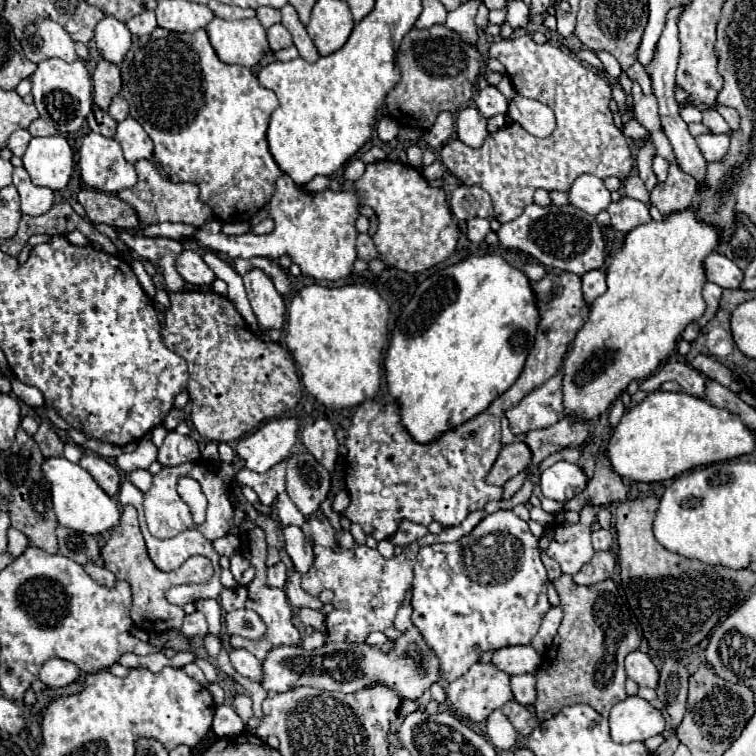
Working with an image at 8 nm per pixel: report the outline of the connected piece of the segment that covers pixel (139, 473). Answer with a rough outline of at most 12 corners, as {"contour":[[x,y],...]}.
{"contour":[[147,469],[129,473],[129,481],[145,493],[151,487]]}

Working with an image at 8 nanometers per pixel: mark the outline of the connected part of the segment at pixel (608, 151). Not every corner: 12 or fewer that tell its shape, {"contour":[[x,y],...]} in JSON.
{"contour":[[529,33],[495,41],[519,95],[549,105],[545,139],[519,123],[443,165],[491,195],[499,223],[537,189],[631,175],[597,71]]}

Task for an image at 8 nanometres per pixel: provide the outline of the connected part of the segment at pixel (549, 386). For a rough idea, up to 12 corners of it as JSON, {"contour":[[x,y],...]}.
{"contour":[[563,373],[507,411],[511,431],[525,435],[565,417]]}

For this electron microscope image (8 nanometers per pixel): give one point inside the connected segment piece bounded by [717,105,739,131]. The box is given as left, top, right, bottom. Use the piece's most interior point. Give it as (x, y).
(730, 115)

